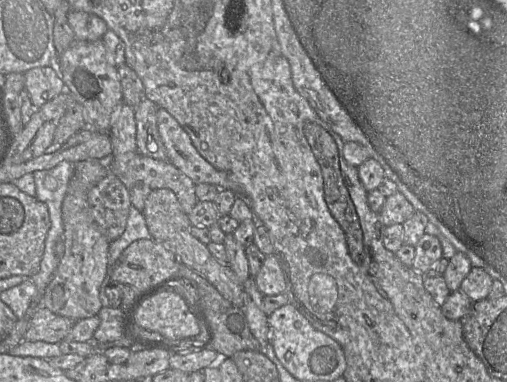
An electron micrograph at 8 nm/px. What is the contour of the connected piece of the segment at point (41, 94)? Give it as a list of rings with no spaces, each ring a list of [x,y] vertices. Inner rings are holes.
[[[55,64],[31,68],[24,73],[24,77],[25,89],[36,109],[65,90],[65,84]]]

